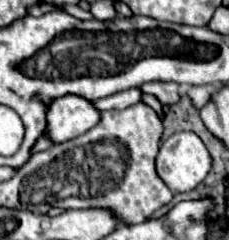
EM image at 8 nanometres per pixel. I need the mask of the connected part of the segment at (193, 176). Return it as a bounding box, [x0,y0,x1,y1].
[155,132,211,192]

